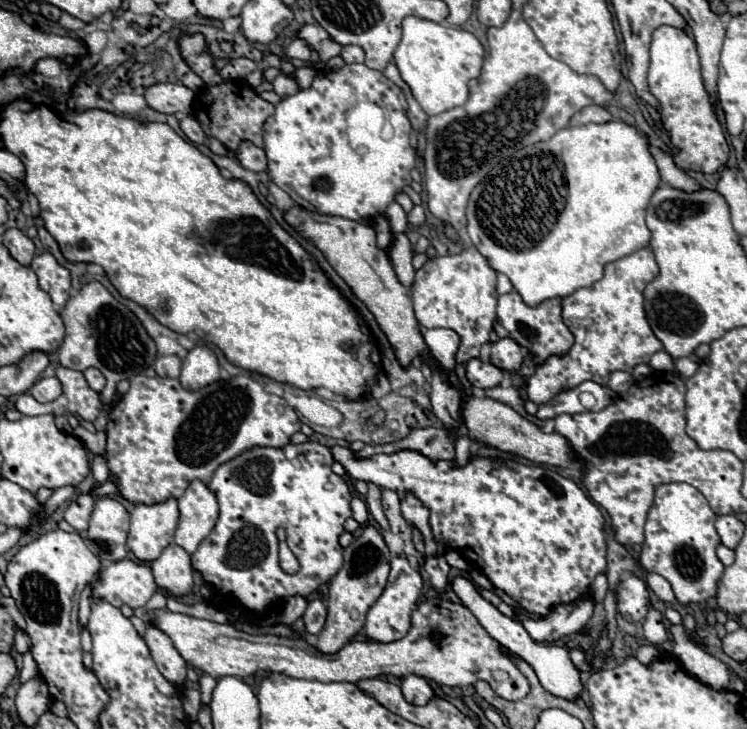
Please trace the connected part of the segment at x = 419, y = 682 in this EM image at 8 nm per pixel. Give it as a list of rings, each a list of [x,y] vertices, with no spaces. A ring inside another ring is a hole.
[[[409,674],[409,676],[403,678],[401,690],[403,690],[405,700],[415,704],[415,706],[425,706],[435,696],[429,682],[425,678],[421,678],[421,676],[415,676],[415,674]]]

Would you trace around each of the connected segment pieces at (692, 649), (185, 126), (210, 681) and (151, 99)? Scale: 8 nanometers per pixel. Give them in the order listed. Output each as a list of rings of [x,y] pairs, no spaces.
[[[683,624],[675,626],[675,632],[671,632],[671,636],[675,638],[675,658],[679,660],[679,664],[697,680],[709,684],[715,690],[727,690],[729,688],[729,680],[731,680],[731,672],[729,666],[711,656],[709,652],[705,652],[701,646],[697,646],[693,640],[689,640],[687,630]]]
[[[185,116],[185,118],[179,122],[179,126],[181,126],[183,134],[185,134],[191,142],[195,142],[195,144],[203,144],[203,142],[205,142],[205,134],[203,134],[203,130],[201,130],[201,126],[199,126],[199,122],[197,122],[195,118]]]
[[[203,674],[201,680],[199,680],[199,686],[201,686],[201,702],[209,704],[211,702],[211,692],[215,688],[215,678],[211,678],[209,674]]]
[[[153,84],[147,88],[145,98],[149,106],[157,112],[167,112],[167,114],[189,114],[195,94],[185,88],[183,84]]]

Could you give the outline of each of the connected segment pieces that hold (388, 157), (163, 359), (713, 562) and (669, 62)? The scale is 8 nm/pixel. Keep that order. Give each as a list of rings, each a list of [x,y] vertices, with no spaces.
[[[345,64],[343,68],[339,70],[329,70],[329,72],[319,72],[311,86],[307,90],[299,90],[297,94],[293,96],[287,96],[283,98],[279,104],[275,104],[275,112],[267,118],[265,126],[263,126],[263,140],[265,140],[265,154],[267,154],[267,160],[269,160],[269,174],[273,178],[273,182],[280,188],[285,190],[290,197],[292,195],[299,195],[303,200],[307,200],[307,208],[311,212],[317,212],[317,214],[329,214],[329,216],[341,216],[341,218],[347,218],[347,220],[355,220],[355,222],[361,222],[361,220],[369,220],[377,214],[383,214],[383,210],[395,202],[395,196],[399,192],[403,192],[403,186],[409,186],[413,180],[411,180],[411,170],[415,168],[415,158],[417,158],[417,150],[411,148],[409,144],[409,134],[411,134],[411,122],[407,118],[407,100],[405,100],[405,94],[403,90],[393,84],[391,80],[387,80],[379,70],[371,70],[367,68],[365,64]]]
[[[159,356],[155,360],[155,370],[159,376],[177,378],[181,372],[181,358],[179,356]]]
[[[669,482],[655,486],[653,506],[645,522],[645,542],[639,554],[639,564],[647,572],[661,574],[673,588],[681,604],[707,602],[717,596],[717,582],[725,570],[715,550],[721,544],[715,532],[717,514],[709,508],[705,496],[691,484]]]
[[[659,26],[651,42],[651,64],[647,70],[651,94],[659,100],[661,122],[671,136],[671,144],[679,148],[673,156],[677,168],[711,174],[727,164],[729,144],[715,116],[715,108],[703,86],[699,56],[693,38],[679,28]]]

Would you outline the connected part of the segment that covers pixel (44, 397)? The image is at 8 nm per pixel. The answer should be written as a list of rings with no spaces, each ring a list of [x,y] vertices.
[[[55,376],[41,378],[31,386],[31,396],[39,402],[51,402],[61,394],[61,382]]]

